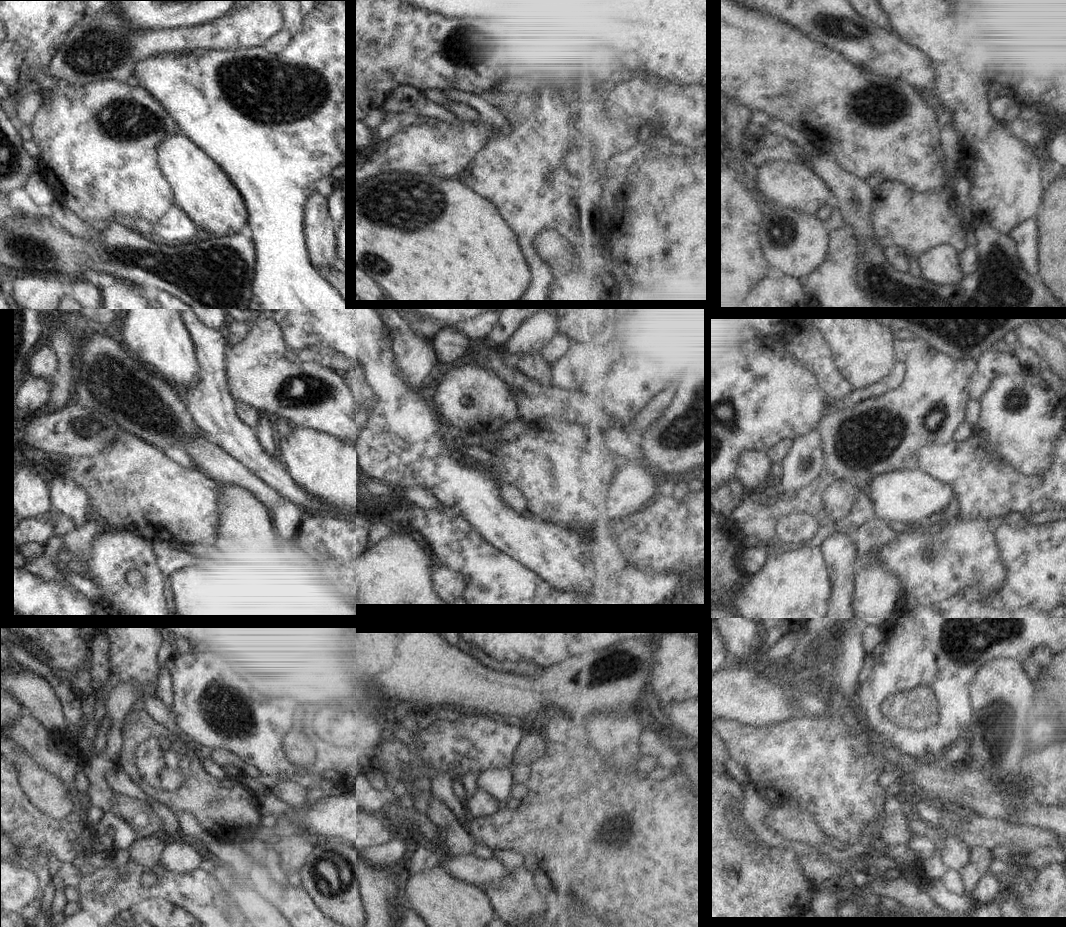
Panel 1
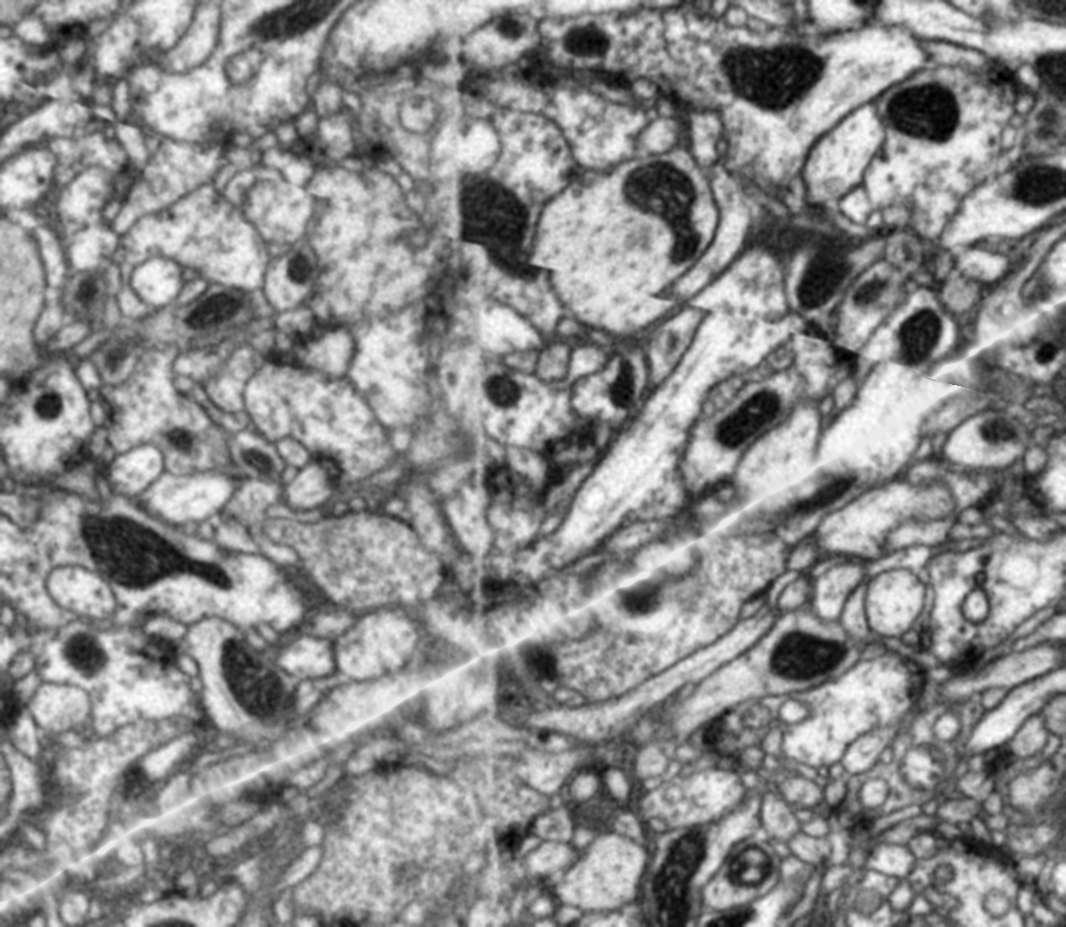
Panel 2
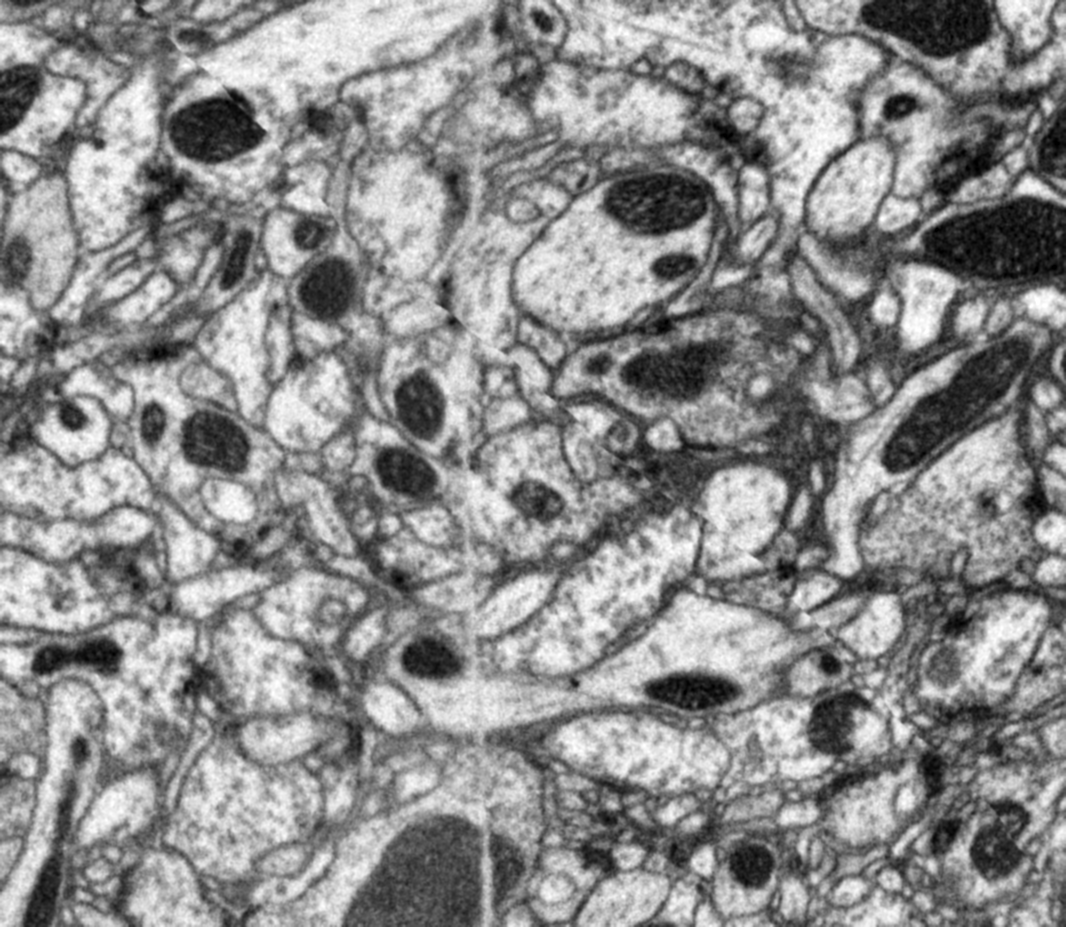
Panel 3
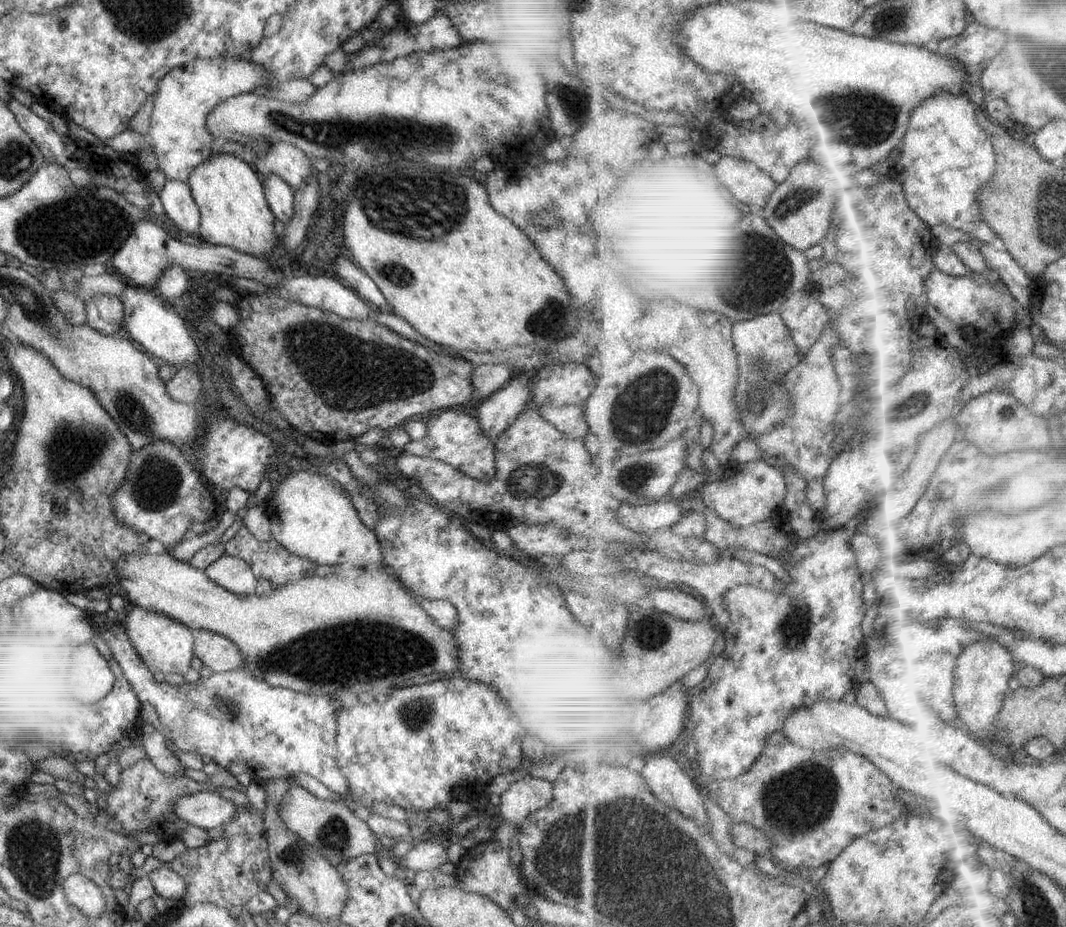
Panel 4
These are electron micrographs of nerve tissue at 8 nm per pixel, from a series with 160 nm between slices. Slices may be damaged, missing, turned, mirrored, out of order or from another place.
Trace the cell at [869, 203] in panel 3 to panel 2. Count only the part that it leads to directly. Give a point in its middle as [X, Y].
[838, 164]

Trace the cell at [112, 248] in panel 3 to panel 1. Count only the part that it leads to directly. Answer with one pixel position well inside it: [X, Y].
[1026, 234]

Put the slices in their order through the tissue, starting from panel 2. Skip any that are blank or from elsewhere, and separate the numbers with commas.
2, 1, 3, 4

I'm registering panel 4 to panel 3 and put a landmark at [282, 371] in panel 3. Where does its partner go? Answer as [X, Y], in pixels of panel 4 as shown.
[800, 359]

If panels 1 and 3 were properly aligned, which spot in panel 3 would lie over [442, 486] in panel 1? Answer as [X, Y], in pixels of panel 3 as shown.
[627, 523]

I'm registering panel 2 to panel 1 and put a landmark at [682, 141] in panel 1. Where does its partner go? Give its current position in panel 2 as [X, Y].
[355, 157]

